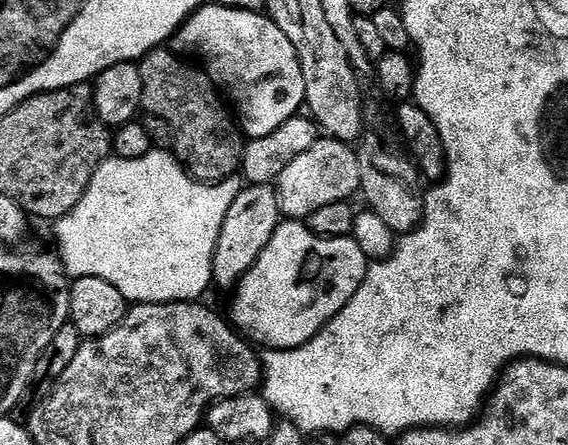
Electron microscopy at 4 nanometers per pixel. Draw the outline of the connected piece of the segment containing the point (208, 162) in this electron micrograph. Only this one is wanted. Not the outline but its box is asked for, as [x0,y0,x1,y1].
[138,49,244,183]

